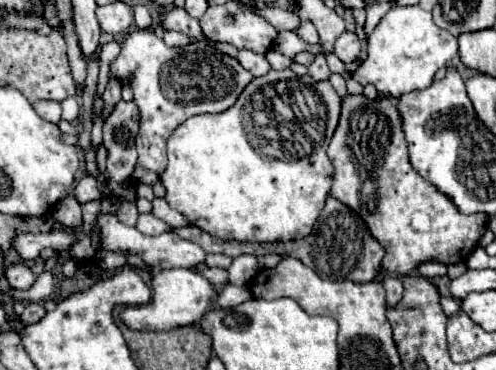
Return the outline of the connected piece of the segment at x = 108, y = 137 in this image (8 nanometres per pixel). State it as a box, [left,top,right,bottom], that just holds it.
[101,101,155,213]

